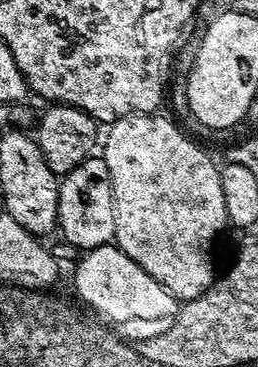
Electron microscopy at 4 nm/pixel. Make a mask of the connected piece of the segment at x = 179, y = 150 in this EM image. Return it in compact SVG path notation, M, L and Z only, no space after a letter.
M159 113L130 115L110 124L108 131L111 132L107 135L107 144L104 145L103 151L101 147L101 158L105 161L105 165L109 165L109 177L113 185L113 201L115 202L114 246L120 247L130 259L137 261L137 265L141 265L141 269L145 269L145 273L149 273L149 277L153 277L153 281L157 281L167 292L174 295L176 300L186 301L203 295L215 282L217 270L215 271L215 263L211 260L211 250L215 247L215 238L223 230L228 230L229 224L225 213L225 197L221 193L221 177L217 163L214 163L193 140L186 139L169 120L162 119L161 116L162 114Z

